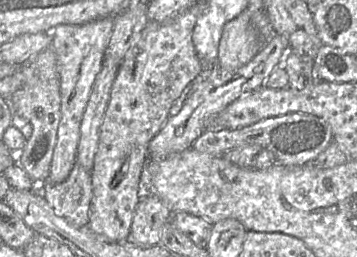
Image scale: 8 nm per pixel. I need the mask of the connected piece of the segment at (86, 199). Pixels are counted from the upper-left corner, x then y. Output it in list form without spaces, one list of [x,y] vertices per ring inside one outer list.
[[[75,163],[68,178],[61,183],[42,182],[42,195],[55,212],[74,227],[87,227],[90,222],[90,206],[93,198],[92,174]]]

